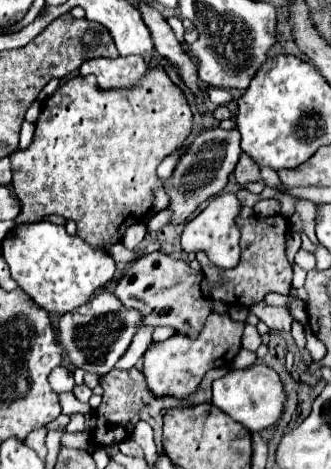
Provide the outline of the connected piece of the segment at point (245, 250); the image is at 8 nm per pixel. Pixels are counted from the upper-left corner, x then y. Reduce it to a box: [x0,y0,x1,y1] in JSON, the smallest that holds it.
[195,215,293,307]

